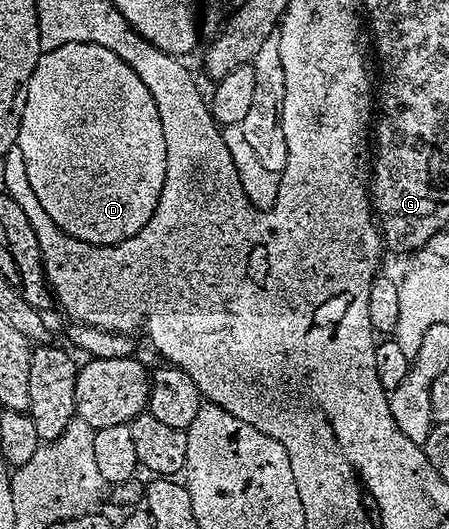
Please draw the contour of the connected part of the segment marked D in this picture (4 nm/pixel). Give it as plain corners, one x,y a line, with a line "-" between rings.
62,44
62,48
45,50
41,53
38,64
34,68
34,76
30,76
30,84
26,92
26,108
22,108
22,120
18,128
16,144
22,148
22,160
26,160
26,177
30,179
30,188
34,188
34,196
38,196
38,204
46,208
46,216
58,224
64,234
74,236
91,246
116,246
122,240
130,240
154,216
154,208
158,208
158,200
162,196
162,184
166,180
166,136
162,136
162,116
158,116
158,104
154,104
154,96
150,96
150,88
142,84
142,79
121,60
110,48
102,48
102,44

